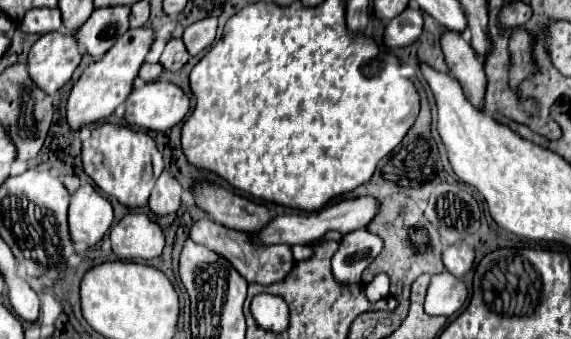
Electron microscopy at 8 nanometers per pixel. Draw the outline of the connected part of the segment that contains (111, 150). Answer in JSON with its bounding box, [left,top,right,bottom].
[82,122,164,208]

